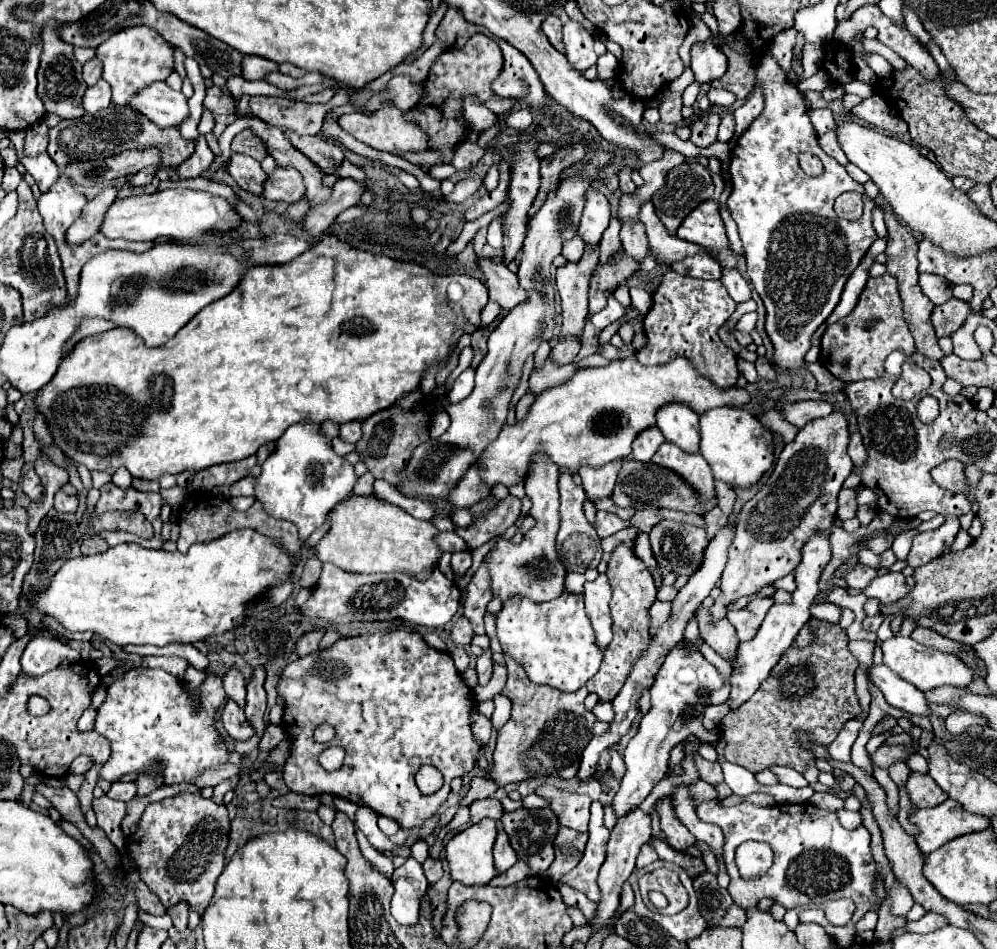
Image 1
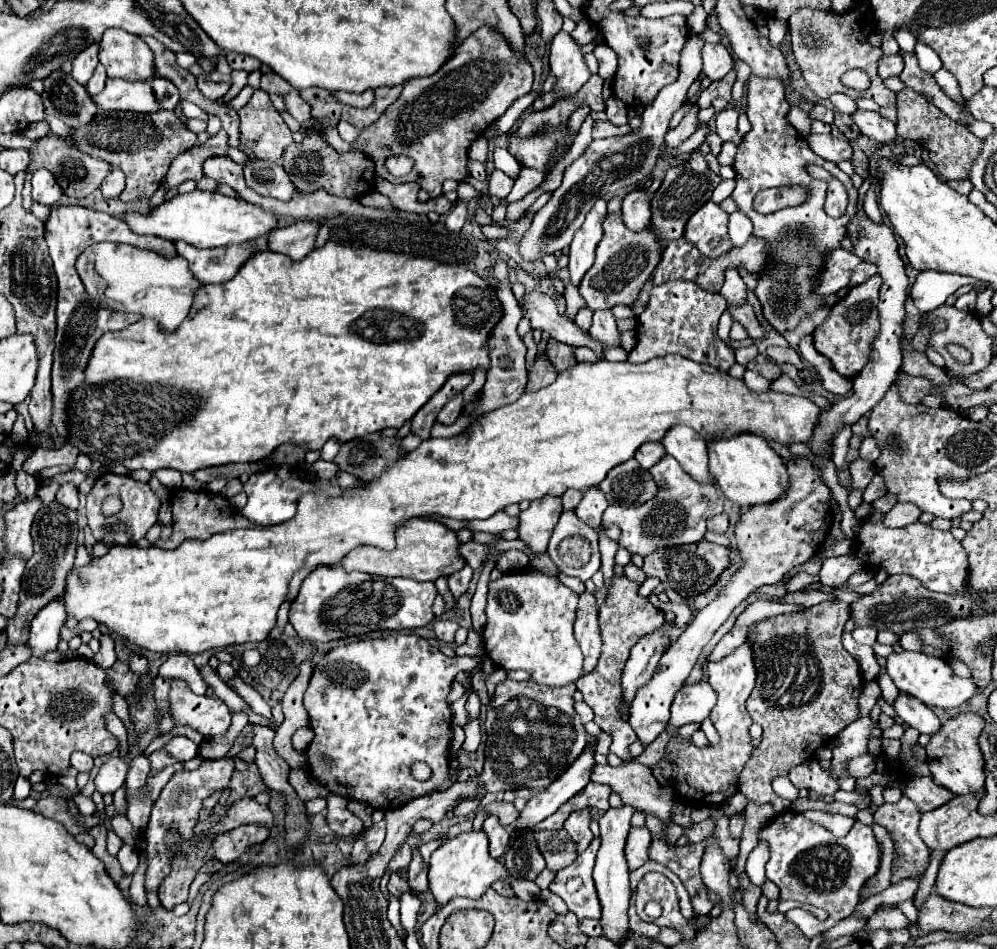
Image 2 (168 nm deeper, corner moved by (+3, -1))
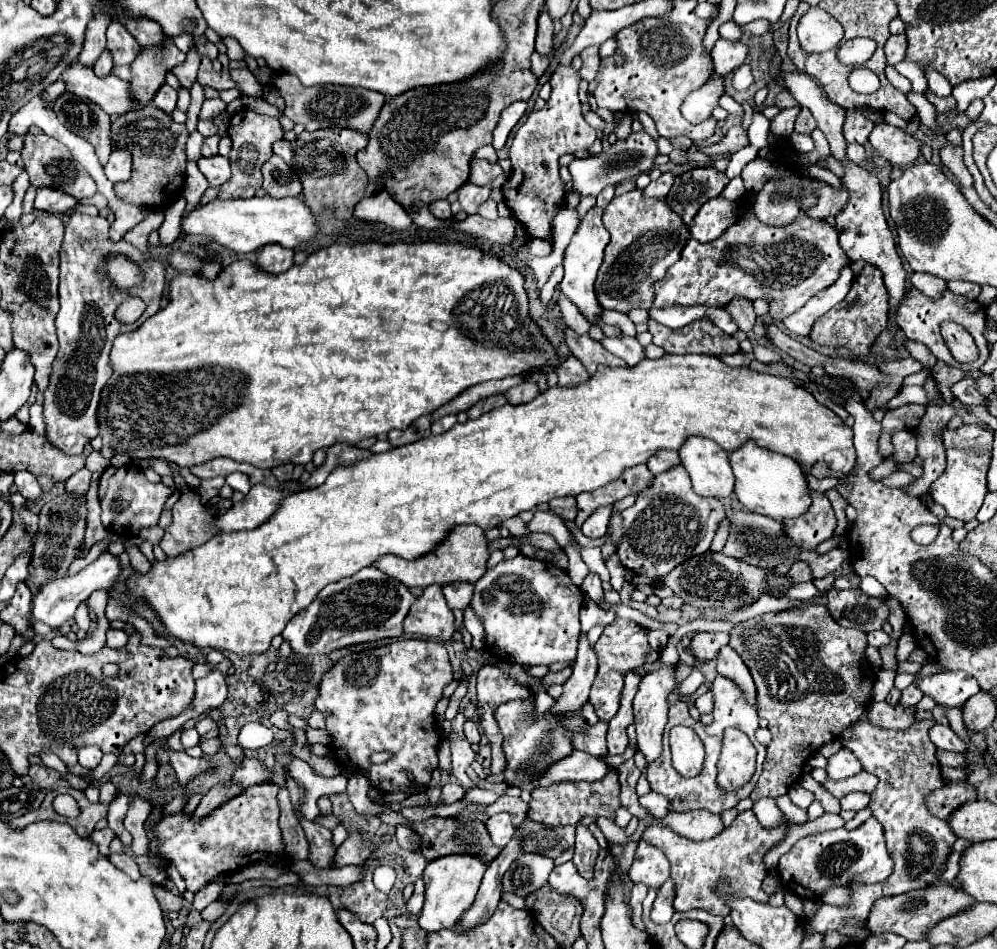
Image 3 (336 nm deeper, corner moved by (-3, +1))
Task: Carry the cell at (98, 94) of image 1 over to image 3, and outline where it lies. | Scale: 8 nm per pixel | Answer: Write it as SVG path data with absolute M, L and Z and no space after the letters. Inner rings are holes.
M105 49L105 51L103 51L101 55L99 55L99 59L95 61L93 69L95 69L95 73L97 73L99 77L105 77L105 75L109 75L111 67L113 67L113 59L111 59L111 51L109 51L109 49Z

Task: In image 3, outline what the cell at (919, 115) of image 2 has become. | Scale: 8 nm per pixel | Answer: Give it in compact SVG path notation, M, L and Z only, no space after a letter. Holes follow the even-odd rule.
M947 143L947 145L943 147L941 159L943 159L943 165L951 169L951 173L957 177L957 181L959 181L961 185L973 187L973 177L971 177L971 173L967 171L967 167L965 167L965 163L963 163L963 151L961 151L961 147L953 147L951 143Z

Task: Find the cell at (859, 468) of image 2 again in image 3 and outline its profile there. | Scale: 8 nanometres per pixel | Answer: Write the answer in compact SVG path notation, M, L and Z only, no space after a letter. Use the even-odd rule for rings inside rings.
M915 403L915 405L903 405L897 409L889 409L885 413L885 417L881 421L883 433L879 439L879 449L881 449L883 457L891 455L891 435L901 429L915 429L923 417L923 409L925 409L925 405Z

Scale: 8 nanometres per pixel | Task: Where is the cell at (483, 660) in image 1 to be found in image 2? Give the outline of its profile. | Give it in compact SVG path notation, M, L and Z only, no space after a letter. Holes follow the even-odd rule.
M471 691L471 693L469 693L465 707L467 707L467 711L469 711L469 717L471 717L471 719L479 717L479 711L481 711L481 699L479 699L477 691Z

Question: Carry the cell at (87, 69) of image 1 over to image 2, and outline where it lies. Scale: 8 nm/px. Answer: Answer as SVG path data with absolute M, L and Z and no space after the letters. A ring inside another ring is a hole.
M93 43L93 47L87 47L85 51L81 51L81 55L75 57L71 75L73 75L73 79L75 79L77 83L85 85L85 83L91 79L95 67L97 67L97 63L99 63L99 61L97 61L97 49L99 49L99 45Z

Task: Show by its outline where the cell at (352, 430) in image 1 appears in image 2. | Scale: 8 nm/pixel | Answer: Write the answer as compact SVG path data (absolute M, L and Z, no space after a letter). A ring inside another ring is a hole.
M331 437L325 445L323 445L323 449L321 449L321 459L325 459L325 461L333 461L335 459L335 455L337 455L337 451L341 449L341 441L339 439L335 439L335 437Z

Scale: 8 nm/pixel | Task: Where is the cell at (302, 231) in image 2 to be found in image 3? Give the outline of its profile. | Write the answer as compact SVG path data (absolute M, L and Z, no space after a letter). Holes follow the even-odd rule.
M267 245L257 255L255 265L265 273L283 273L293 265L293 249L277 249L277 245Z

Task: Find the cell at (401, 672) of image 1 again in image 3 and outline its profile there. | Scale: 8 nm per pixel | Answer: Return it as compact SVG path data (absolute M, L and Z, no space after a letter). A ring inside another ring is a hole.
M405 639L405 641L395 641L395 643L389 643L385 647L377 647L377 649L371 649L371 651L365 651L365 653L349 653L347 657L343 657L329 673L323 675L321 689L319 689L319 699L315 703L319 711L323 711L323 713L329 715L327 717L327 729L335 737L335 755L337 755L339 763L343 763L349 769L363 769L363 771L367 771L369 777L371 777L371 785L375 789L379 789L381 793L395 793L395 791L401 791L401 789L409 787L411 777L417 783L429 783L431 781L431 771L437 769L437 745L439 745L439 735L435 731L433 711L435 711L437 701L443 695L443 689L449 683L451 683L451 663L449 663L447 649L441 643L431 641L431 639ZM379 751L391 751L393 757L389 761L385 761L385 763L371 763L371 755L373 753L379 753Z

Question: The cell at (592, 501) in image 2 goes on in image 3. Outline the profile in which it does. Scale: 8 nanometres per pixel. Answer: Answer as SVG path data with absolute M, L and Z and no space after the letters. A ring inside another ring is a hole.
M599 507L599 509L583 523L583 527L581 527L583 535L585 535L585 537L591 537L591 539L601 539L601 537L605 537L609 517L611 517L611 507Z

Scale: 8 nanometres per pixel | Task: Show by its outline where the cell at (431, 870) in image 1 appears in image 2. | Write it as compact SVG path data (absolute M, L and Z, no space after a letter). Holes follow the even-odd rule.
M413 851L413 859L411 859L411 865L409 865L409 877L407 877L407 881L409 881L409 887L413 891L417 891L417 893L423 893L423 891L429 889L429 879L427 879L429 869L427 867L429 865L423 861L421 853Z

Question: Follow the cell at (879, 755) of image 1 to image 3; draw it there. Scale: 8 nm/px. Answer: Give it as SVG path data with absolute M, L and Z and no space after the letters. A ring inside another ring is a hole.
M841 749L833 757L829 757L829 763L827 763L825 771L831 779L839 781L839 779L851 777L851 775L857 775L859 771L863 771L863 767L859 765L859 761L853 753L847 753L847 749Z

